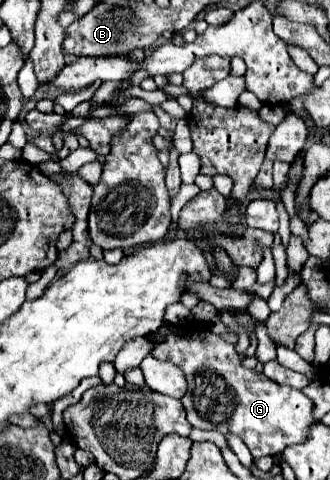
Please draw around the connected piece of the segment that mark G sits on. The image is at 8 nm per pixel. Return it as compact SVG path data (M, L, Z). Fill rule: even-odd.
M168 323L158 331L146 335L152 343L150 355L160 361L178 365L188 381L188 391L182 397L182 405L188 423L196 429L218 431L224 437L238 435L252 457L278 455L284 447L304 441L312 419L312 401L298 389L280 385L256 369L244 367L244 355L236 351L234 343L228 343L222 335L212 333L208 327L192 331L192 335L176 333ZM160 335L160 339L154 339Z

